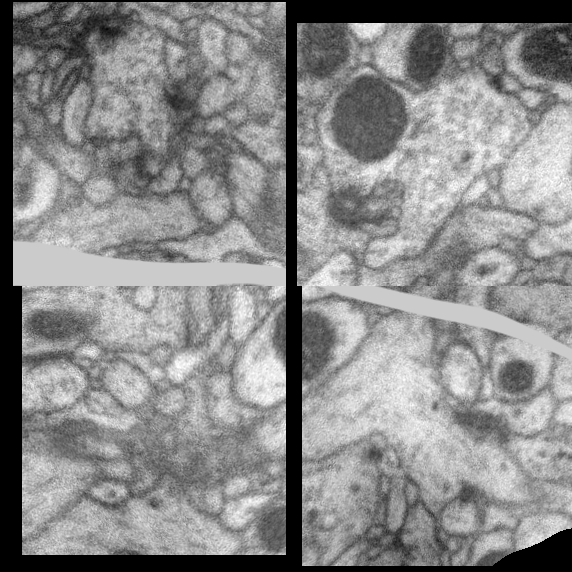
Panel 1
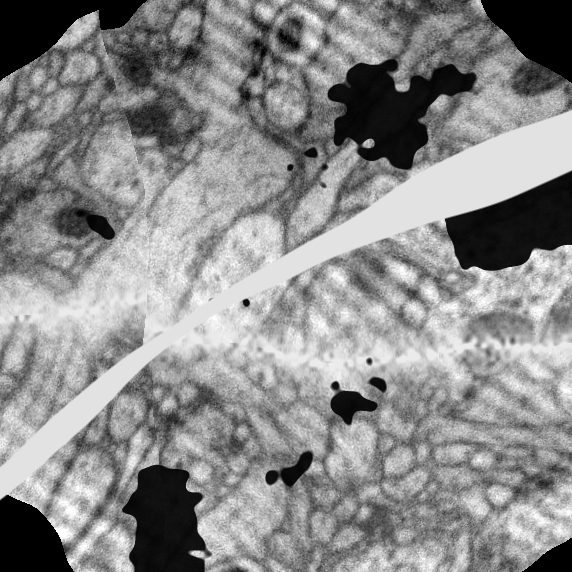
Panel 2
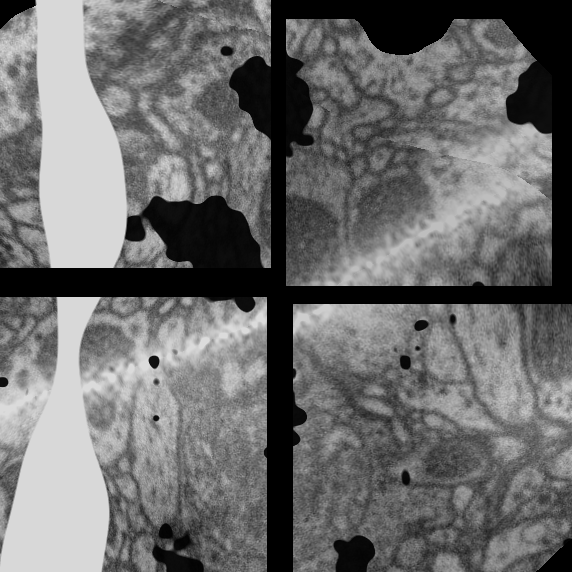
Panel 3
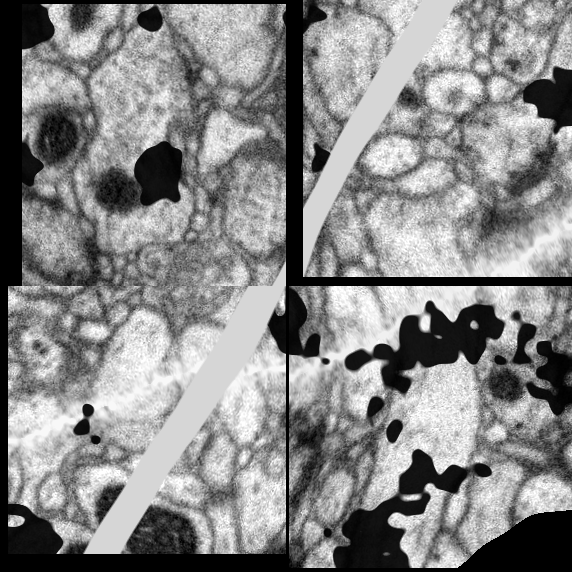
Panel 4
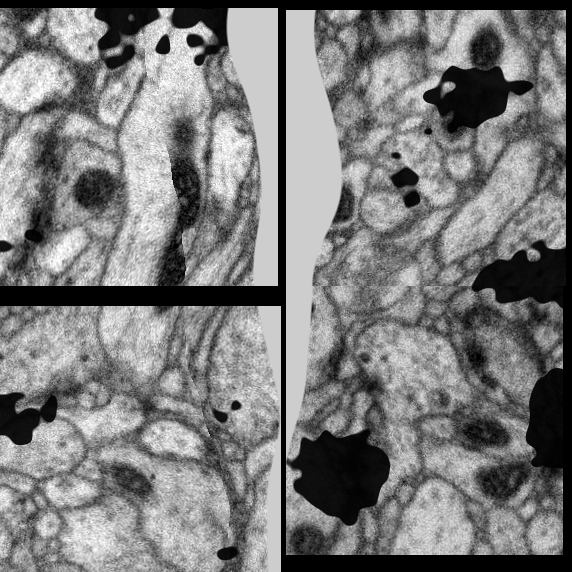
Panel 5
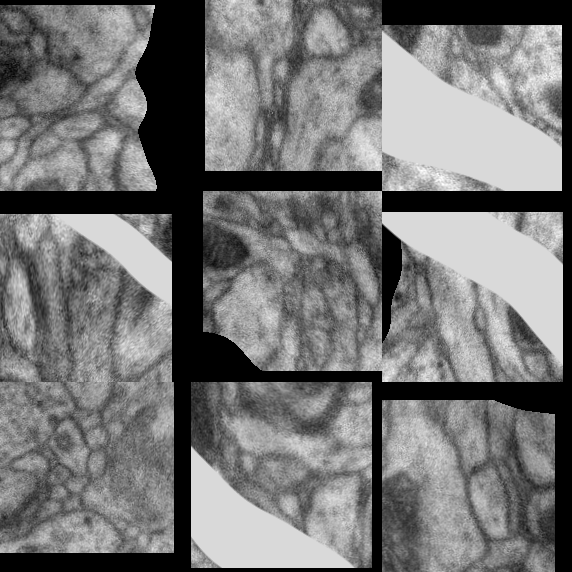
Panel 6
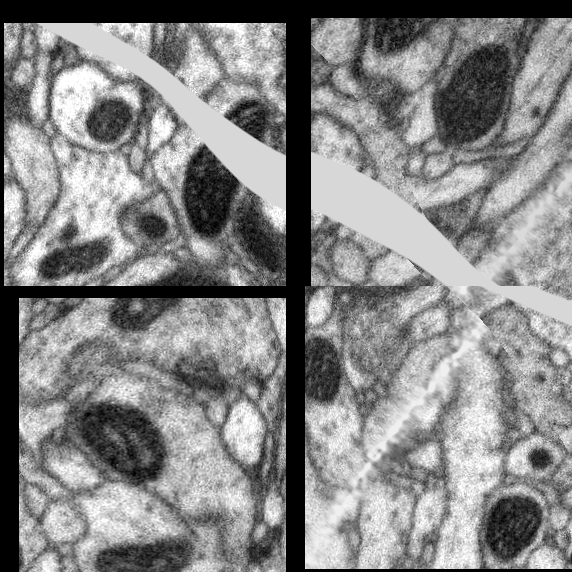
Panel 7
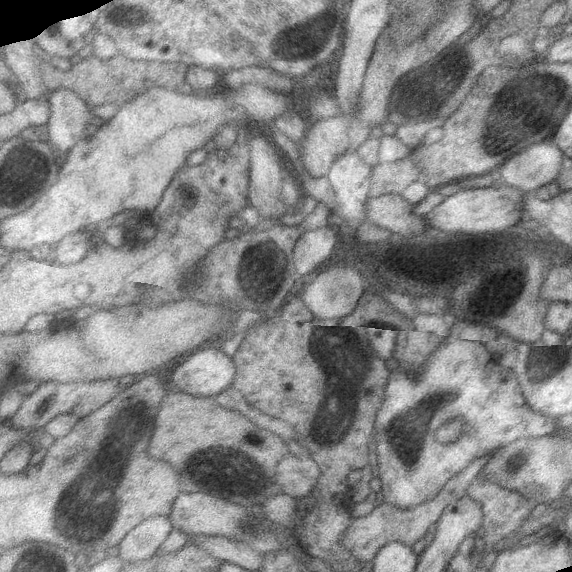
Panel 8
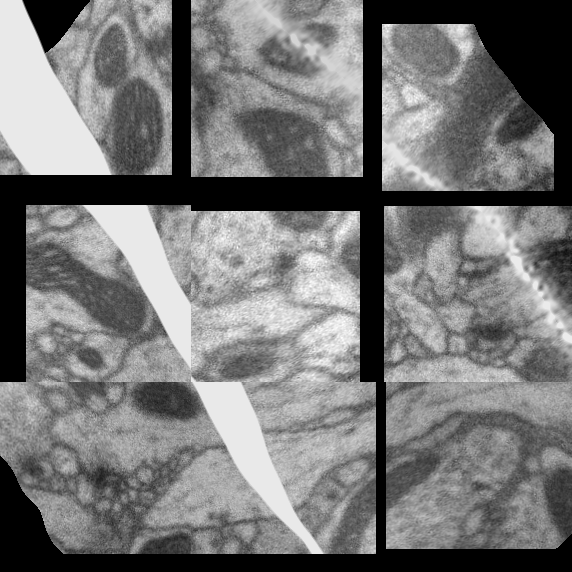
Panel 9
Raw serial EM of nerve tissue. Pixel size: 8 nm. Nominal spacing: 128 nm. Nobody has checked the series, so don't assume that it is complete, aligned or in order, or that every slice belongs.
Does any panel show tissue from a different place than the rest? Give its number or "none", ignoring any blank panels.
3

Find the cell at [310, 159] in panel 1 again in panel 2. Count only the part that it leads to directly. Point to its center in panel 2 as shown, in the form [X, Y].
[400, 410]

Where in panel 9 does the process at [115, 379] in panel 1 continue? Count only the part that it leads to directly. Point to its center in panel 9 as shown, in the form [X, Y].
[545, 222]

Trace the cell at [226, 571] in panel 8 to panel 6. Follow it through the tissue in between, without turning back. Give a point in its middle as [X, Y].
[70, 127]

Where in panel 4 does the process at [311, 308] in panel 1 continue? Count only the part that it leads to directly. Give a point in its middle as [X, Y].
[351, 303]

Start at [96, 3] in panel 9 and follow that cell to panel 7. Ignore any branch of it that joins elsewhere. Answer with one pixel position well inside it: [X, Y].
[28, 462]

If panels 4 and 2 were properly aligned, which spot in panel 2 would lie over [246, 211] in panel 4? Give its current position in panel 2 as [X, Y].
[378, 281]

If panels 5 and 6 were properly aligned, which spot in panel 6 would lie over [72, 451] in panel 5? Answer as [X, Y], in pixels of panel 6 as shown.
[11, 89]

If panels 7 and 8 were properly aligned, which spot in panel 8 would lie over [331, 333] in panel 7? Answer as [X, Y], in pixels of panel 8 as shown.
[289, 244]

